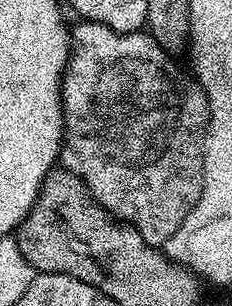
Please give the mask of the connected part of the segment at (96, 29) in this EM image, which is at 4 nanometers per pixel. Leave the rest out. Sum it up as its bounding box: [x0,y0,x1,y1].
[59,20,209,247]

